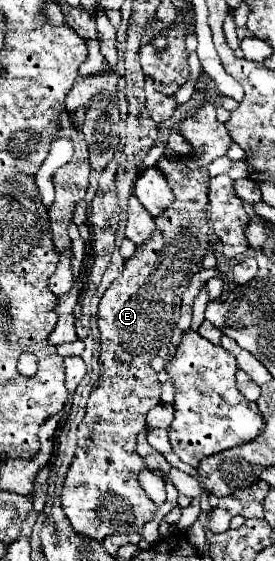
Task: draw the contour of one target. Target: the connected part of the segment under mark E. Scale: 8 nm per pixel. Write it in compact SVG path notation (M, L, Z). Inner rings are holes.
M204 103L192 117L180 121L178 127L180 127L182 137L188 137L188 141L192 143L194 153L184 155L184 157L176 157L174 161L164 159L164 157L162 157L160 161L156 161L156 167L158 167L158 169L162 171L162 175L168 179L168 185L170 185L170 189L172 189L172 193L174 193L176 199L174 199L174 203L172 203L164 213L160 213L160 215L154 219L154 223L156 223L156 231L152 233L152 237L150 237L144 245L136 247L136 253L134 253L130 259L124 261L124 271L120 273L120 277L116 277L116 279L112 281L112 285L104 291L104 295L102 295L102 299L100 299L100 305L98 305L98 331L100 331L100 357L98 357L98 359L100 359L100 377L98 377L98 381L96 381L96 385L94 385L94 389L92 389L92 393L90 393L90 397L88 397L86 415L84 415L84 419L82 419L80 425L78 425L78 445L76 445L76 453L74 453L74 459L72 459L70 469L68 469L68 473L66 473L64 487L62 487L62 495L60 495L62 509L64 509L66 517L70 519L72 527L74 527L78 533L82 533L82 535L84 535L84 531L86 531L86 535L92 537L92 539L96 539L96 541L100 541L100 539L104 539L104 535L112 535L112 533L124 533L124 535L140 533L142 527L154 517L154 513L156 513L156 509L158 509L158 507L146 497L146 493L142 491L142 487L138 485L138 479L136 479L138 473L140 473L142 469L146 469L144 459L136 453L136 435L138 435L142 429L146 429L146 413L148 413L152 407L156 407L156 405L160 403L160 383L158 383L158 379L156 379L156 373L150 369L150 361L158 355L160 347L166 347L166 345L170 343L172 329L176 327L176 323L178 323L178 319L180 319L180 301L182 301L182 295L184 295L184 291L188 289L188 281L190 281L190 277L202 269L202 257L206 255L206 249L208 249L208 245L210 245L210 225L208 225L208 215L206 215L206 205L208 205L208 179L210 179L210 177L208 177L206 165L212 163L216 157L226 155L226 151L228 151L228 147L230 147L230 143L232 143L232 137L228 137L226 127L224 127L222 123L216 121L216 113L214 113L214 105L212 105L212 103ZM198 149L204 149L204 153L198 155L198 153L196 153Z

